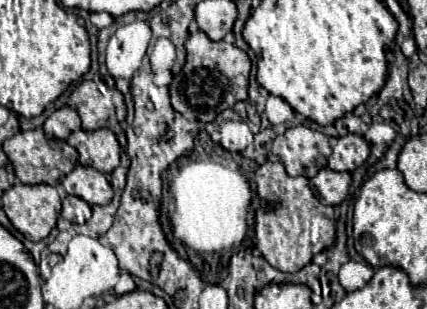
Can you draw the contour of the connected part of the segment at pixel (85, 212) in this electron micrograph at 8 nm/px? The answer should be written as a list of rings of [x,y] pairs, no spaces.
[[[67,196],[62,200],[61,216],[72,223],[84,224],[92,215],[91,206],[76,196]]]

